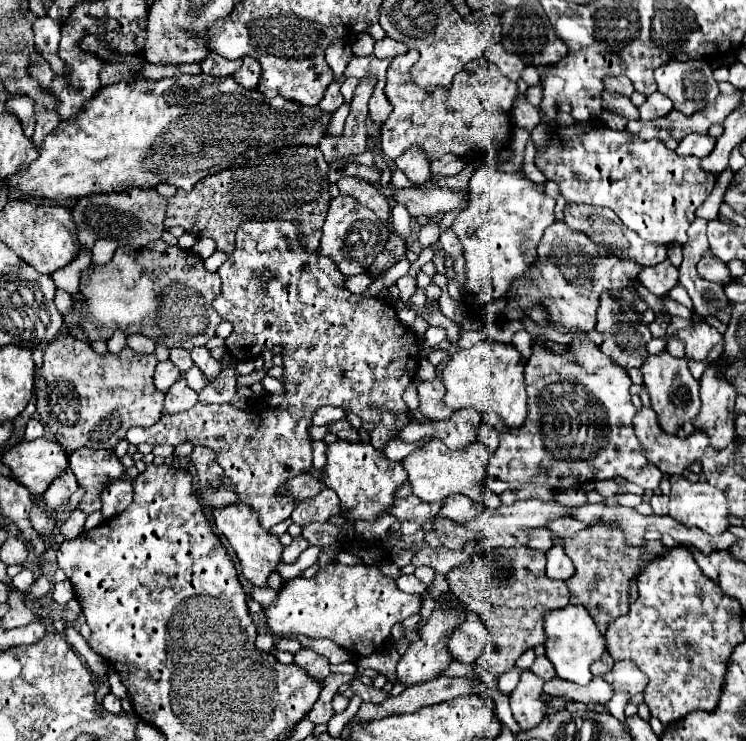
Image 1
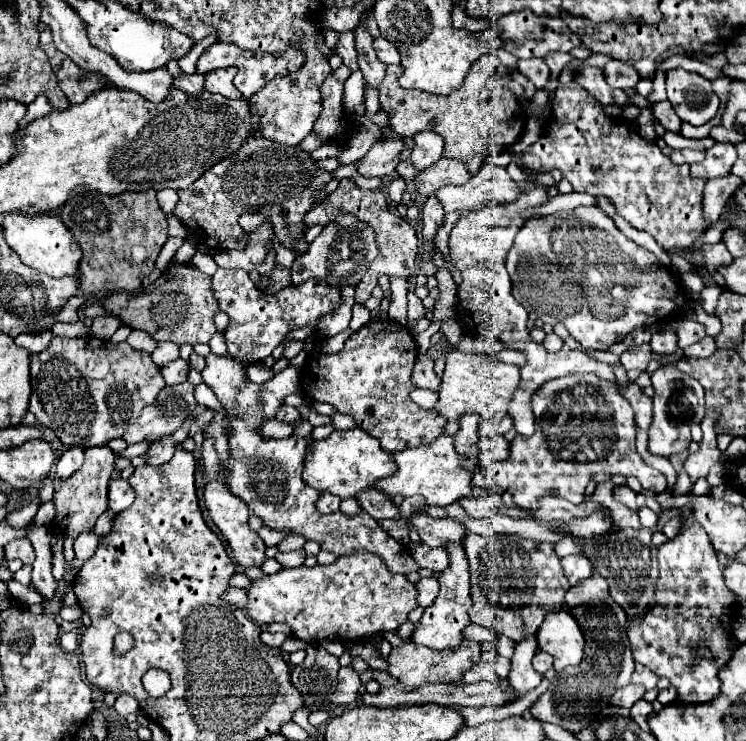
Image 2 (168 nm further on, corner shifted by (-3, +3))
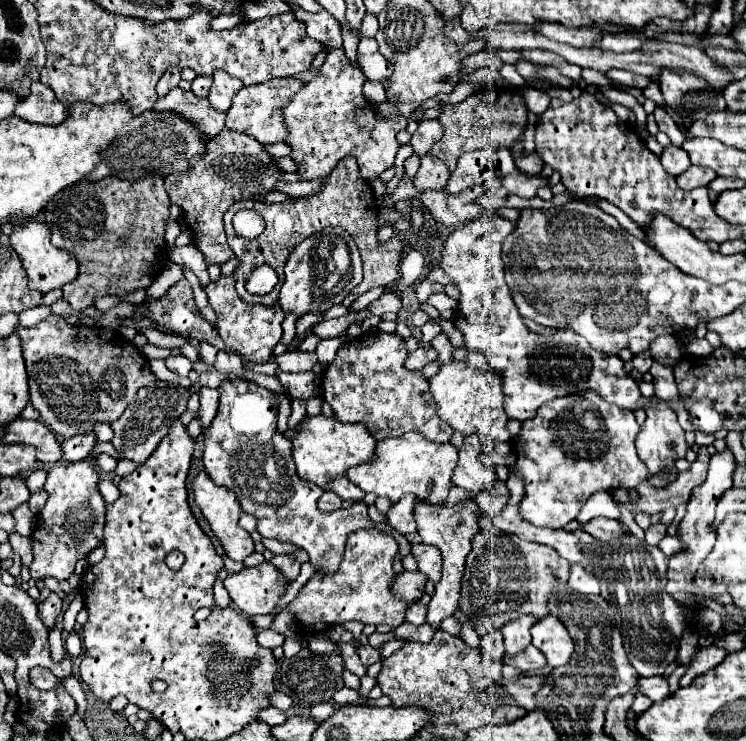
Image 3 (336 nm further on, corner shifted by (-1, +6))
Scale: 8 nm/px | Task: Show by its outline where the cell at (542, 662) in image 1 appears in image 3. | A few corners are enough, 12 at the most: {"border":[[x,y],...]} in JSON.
{"border":[[527,646],[515,656],[503,656],[503,664],[521,670],[545,666],[543,654]]}

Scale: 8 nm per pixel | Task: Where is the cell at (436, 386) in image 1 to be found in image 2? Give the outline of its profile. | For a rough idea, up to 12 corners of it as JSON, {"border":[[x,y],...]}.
{"border":[[427,353],[417,357],[413,369],[415,387],[439,391],[433,359]]}

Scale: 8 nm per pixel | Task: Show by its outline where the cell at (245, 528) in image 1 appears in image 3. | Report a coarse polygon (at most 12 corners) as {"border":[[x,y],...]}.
{"border":[[195,476],[193,500],[225,554],[243,560],[253,552],[249,532],[237,524],[235,494]]}

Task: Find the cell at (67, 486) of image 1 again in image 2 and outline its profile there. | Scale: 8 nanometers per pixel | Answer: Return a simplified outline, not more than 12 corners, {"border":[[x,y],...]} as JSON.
{"border":[[83,447],[59,457],[55,477],[67,481],[83,465]]}

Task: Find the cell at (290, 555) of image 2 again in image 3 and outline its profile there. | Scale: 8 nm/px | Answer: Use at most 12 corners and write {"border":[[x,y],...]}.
{"border":[[285,554],[275,556],[271,564],[287,582],[299,576],[301,564]]}

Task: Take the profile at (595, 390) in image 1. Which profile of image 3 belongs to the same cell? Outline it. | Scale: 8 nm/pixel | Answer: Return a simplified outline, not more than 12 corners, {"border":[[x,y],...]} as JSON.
{"border":[[565,396],[513,438],[523,518],[637,486],[633,412]]}

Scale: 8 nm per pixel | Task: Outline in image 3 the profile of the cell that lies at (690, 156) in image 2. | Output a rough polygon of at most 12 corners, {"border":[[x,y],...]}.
{"border":[[675,146],[663,148],[663,168],[679,176],[691,162],[687,152]]}

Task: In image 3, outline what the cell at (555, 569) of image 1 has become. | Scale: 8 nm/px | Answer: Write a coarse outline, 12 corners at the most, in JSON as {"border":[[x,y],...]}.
{"border":[[571,566],[569,586],[599,594],[599,580],[585,568]]}

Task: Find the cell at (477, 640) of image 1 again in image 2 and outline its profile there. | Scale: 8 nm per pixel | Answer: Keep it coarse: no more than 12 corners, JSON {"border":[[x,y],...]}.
{"border":[[469,639],[454,651],[407,641],[389,653],[389,675],[411,689],[457,683],[479,661]]}

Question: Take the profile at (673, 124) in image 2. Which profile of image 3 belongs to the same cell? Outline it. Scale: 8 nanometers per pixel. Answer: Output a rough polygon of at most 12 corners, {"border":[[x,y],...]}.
{"border":[[655,110],[659,130],[673,146],[685,142],[681,126],[665,110]]}

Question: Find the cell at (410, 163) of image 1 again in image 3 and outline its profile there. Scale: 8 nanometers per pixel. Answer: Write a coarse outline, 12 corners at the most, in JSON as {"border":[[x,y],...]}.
{"border":[[421,120],[411,146],[425,156],[441,140],[439,120]]}

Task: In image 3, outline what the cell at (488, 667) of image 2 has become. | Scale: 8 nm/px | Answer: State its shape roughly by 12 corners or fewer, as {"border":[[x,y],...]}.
{"border":[[491,632],[481,638],[481,650],[489,660],[501,660],[503,634]]}

